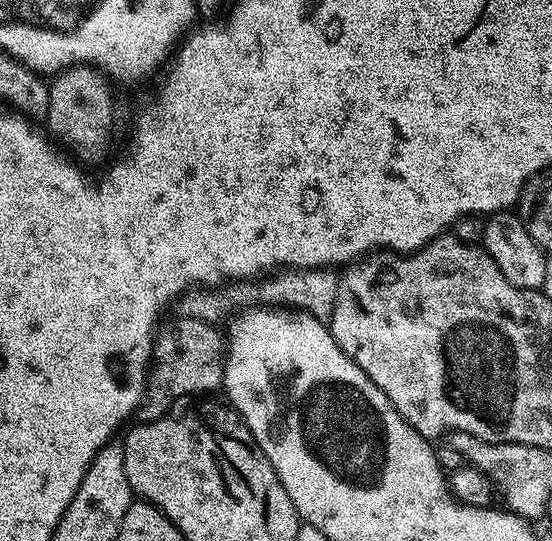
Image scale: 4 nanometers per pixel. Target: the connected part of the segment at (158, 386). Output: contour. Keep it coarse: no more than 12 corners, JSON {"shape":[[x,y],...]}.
{"shape":[[180,316],[153,341],[137,416],[223,382],[214,323]]}

